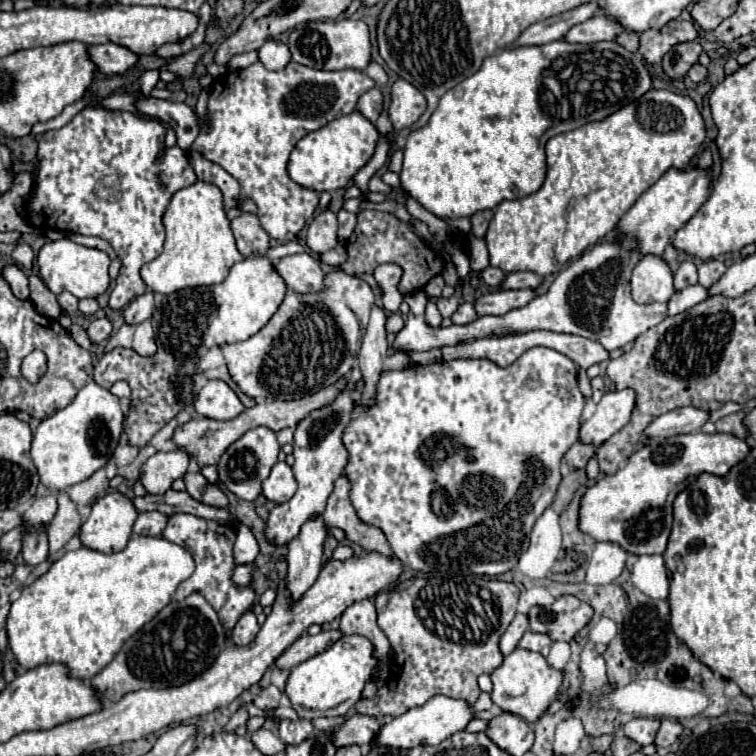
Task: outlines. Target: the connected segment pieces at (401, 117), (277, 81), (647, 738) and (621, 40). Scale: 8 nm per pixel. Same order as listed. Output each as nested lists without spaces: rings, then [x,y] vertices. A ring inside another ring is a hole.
[[[398,80],[392,86],[392,102],[388,108],[390,122],[396,132],[410,128],[426,112],[426,98],[406,80]]]
[[[256,62],[244,70],[230,70],[212,80],[208,98],[212,128],[202,130],[192,148],[240,182],[242,200],[252,198],[256,202],[260,226],[270,238],[290,242],[318,206],[318,192],[296,184],[288,176],[290,152],[306,134],[324,128],[342,114],[350,114],[358,98],[374,86],[376,82],[366,72],[352,68],[328,72],[290,62],[286,68],[270,72]]]
[[[632,718],[630,722],[624,724],[622,730],[624,730],[626,738],[644,746],[644,744],[654,742],[658,726],[660,726],[660,720],[656,720],[656,718]]]
[[[624,30],[618,38],[616,38],[618,44],[622,44],[626,50],[630,52],[638,52],[640,48],[640,34],[638,32],[632,32],[632,30]]]

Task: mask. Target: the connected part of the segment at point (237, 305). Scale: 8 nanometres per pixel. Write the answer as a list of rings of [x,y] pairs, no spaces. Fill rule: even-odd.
[[[250,256],[230,268],[224,282],[214,286],[184,288],[162,296],[152,326],[158,342],[154,358],[142,358],[134,350],[118,348],[106,352],[94,366],[94,380],[102,388],[112,388],[114,382],[126,380],[132,388],[132,406],[128,420],[130,444],[144,446],[164,424],[168,424],[182,408],[190,406],[194,362],[212,346],[248,340],[254,336],[278,310],[286,296],[286,282],[266,256]]]

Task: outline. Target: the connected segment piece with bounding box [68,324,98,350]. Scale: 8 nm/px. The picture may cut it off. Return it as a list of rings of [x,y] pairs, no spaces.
[[[72,324],[68,332],[70,332],[72,340],[74,340],[78,346],[82,346],[82,348],[86,348],[86,350],[96,350],[96,348],[98,348],[98,346],[94,346],[94,344],[88,340],[88,336],[86,336],[86,332],[84,332],[84,328],[82,328],[82,326]]]

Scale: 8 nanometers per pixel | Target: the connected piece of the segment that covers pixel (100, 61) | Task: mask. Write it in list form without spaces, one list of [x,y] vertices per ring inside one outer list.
[[[112,42],[90,46],[90,58],[102,74],[124,74],[138,62],[138,54]]]

